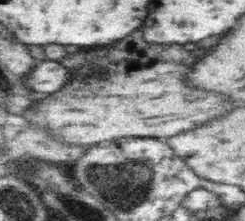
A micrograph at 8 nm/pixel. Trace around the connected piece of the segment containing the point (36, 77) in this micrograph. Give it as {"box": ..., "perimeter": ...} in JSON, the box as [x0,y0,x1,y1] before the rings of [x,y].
{"box":[28,57,72,94],"perimeter":[[[40,57],[40,65],[32,69],[32,75],[28,82],[36,90],[42,91],[44,94],[52,94],[60,91],[64,85],[68,85],[72,81],[70,73],[72,70],[66,69],[64,65]]]}

